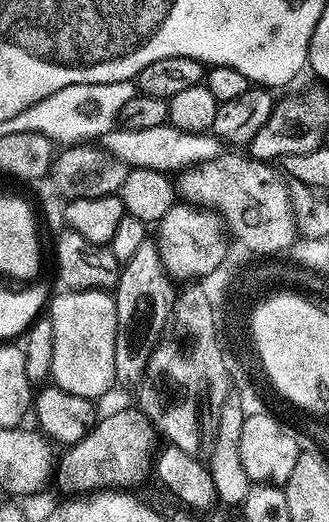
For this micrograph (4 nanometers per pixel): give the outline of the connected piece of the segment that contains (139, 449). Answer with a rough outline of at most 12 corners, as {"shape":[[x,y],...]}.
{"shape":[[136,406],[102,414],[55,463],[65,497],[137,489],[159,432]]}

